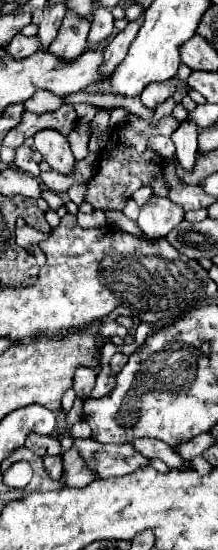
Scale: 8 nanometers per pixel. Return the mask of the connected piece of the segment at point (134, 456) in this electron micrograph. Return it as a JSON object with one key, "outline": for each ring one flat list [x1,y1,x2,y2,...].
{"outline":[[75,438,75,448,81,450,85,462,89,462,89,468,101,478,133,474,135,470,151,464,149,458,133,448,133,444,101,446,101,442]]}

